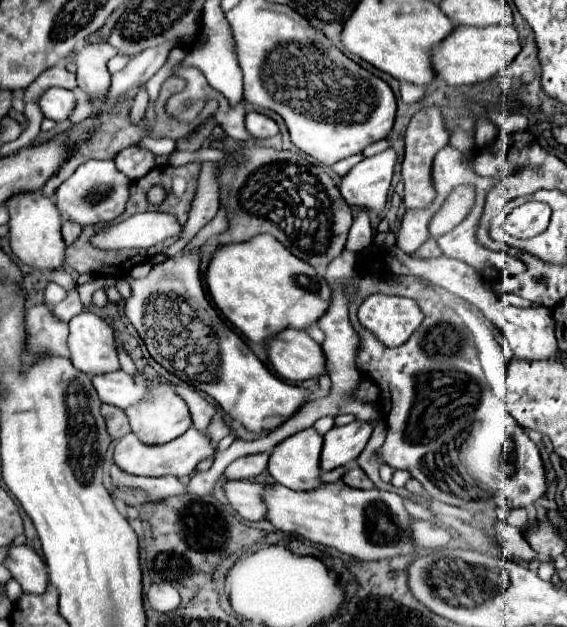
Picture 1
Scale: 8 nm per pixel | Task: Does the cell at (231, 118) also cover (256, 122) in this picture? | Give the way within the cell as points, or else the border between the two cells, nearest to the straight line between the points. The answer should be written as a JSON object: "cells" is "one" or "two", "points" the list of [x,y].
{"cells":"two","points":[[246,113],[244,118],[245,126],[246,129],[253,135],[254,141]]}

